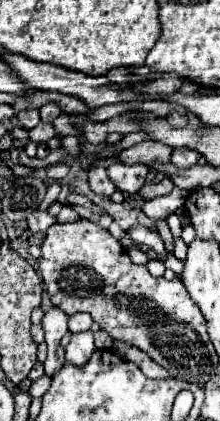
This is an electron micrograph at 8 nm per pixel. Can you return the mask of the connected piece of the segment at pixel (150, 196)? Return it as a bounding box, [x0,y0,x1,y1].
[138,178,174,202]

